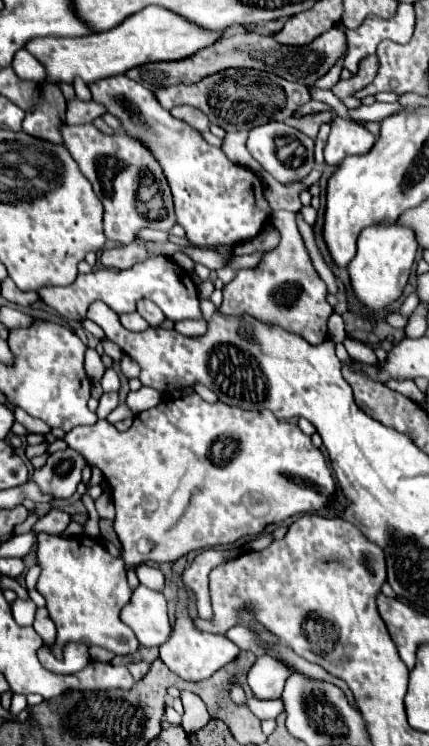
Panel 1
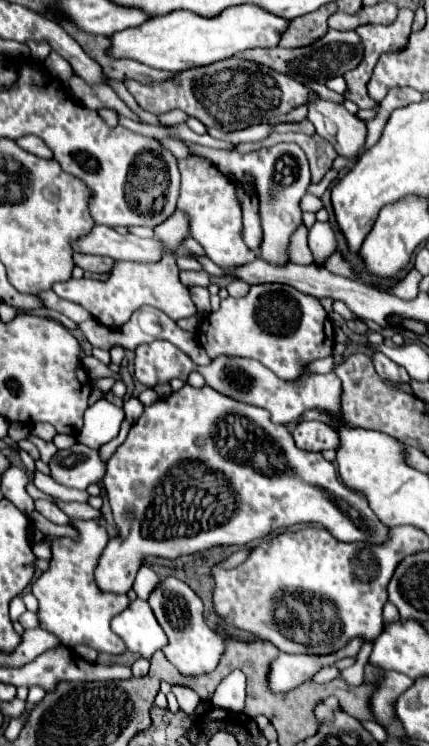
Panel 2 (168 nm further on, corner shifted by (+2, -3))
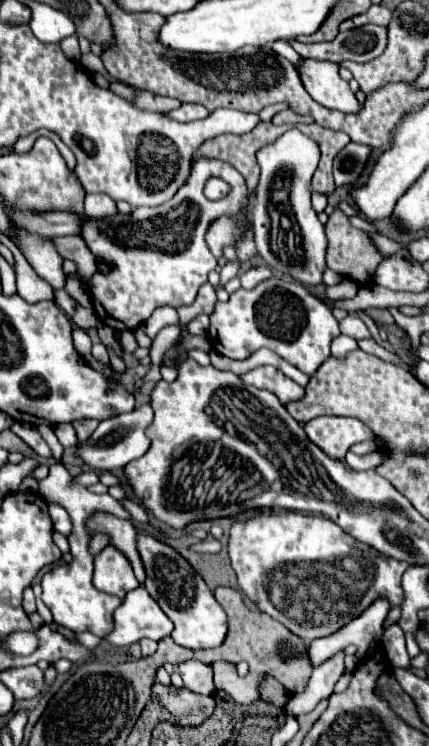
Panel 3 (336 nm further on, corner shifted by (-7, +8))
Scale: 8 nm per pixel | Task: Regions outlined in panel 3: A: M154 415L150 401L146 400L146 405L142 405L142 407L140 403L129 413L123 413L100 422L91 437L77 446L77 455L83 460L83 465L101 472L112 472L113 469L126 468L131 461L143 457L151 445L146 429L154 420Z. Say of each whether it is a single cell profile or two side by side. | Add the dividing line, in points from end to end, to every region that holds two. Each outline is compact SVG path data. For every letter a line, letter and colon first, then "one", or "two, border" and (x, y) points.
A: one

